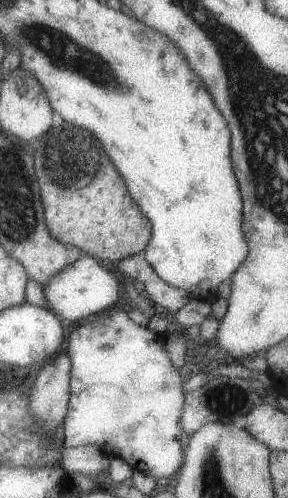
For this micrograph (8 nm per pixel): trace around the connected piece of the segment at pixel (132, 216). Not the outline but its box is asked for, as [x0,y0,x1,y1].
[33,126,151,264]

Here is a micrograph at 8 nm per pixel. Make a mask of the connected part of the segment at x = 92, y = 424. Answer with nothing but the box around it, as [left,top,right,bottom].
[62,310,185,480]

